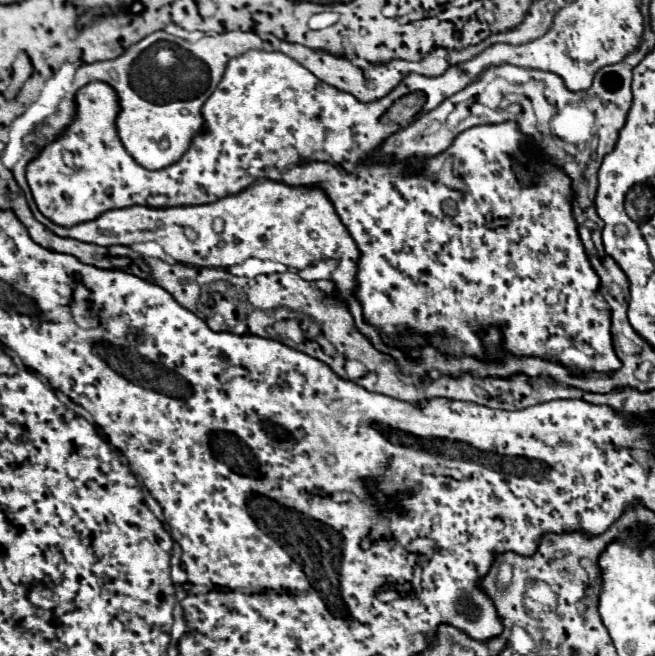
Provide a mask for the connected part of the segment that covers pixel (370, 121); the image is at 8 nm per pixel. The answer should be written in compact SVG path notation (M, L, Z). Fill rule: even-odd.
M248 50L246 54L242 56L236 56L228 62L226 66L226 72L224 72L224 78L220 82L220 86L216 88L216 92L206 100L206 104L202 106L202 116L204 116L204 130L198 132L188 148L188 152L172 166L168 166L166 170L158 170L158 172L150 172L146 168L142 168L140 164L136 164L136 160L126 152L124 144L120 142L118 138L118 132L116 132L116 118L120 114L120 100L118 100L118 94L116 90L106 84L106 82L90 82L86 84L84 88L80 88L76 92L76 116L72 120L72 124L62 132L60 138L56 138L54 142L50 142L48 146L42 148L42 152L30 160L28 164L28 170L26 170L26 178L28 178L28 184L30 184L30 190L32 190L32 196L40 208L40 212L44 216L48 216L52 222L60 224L60 226L72 226L72 224L80 224L84 220L94 220L96 216L100 216L102 212L106 210L112 210L112 208L124 208L124 206L134 206L134 204L146 204L146 198L150 194L164 194L168 196L168 206L186 206L186 204L208 204L208 202L216 202L224 196L230 196L230 194L238 194L240 190L248 188L256 178L270 178L270 180L286 180L288 184L320 184L320 180L324 180L324 184L320 184L320 188L326 190L328 198L332 200L342 224L348 228L348 232L352 234L352 238L356 240L358 248L360 248L360 264L358 264L358 276L356 280L360 280L360 292L358 298L362 302L362 308L364 308L364 316L370 324L376 324L382 328L384 336L388 342L394 342L394 344L402 344L402 346L412 346L412 348L418 348L422 344L432 344L436 348L440 348L442 352L448 352L448 354L454 354L454 356L478 356L478 358L484 358L484 348L482 348L482 342L480 342L480 336L478 332L482 332L484 328L492 326L492 324L498 324L502 326L502 332L504 332L504 348L510 352L510 354L516 354L516 356L526 356L526 354L536 354L536 356L542 356L544 354L544 346L546 342L550 340L550 336L560 336L560 334L566 334L570 340L576 340L576 342L586 342L588 344L588 350L582 352L578 350L576 346L568 346L564 348L562 352L558 352L554 356L554 360L558 362L564 362L566 366L574 368L576 372L586 372L586 370L602 370L602 372L608 372L608 370L618 370L620 368L620 360L616 358L614 354L614 348L612 348L612 334L610 334L610 314L604 312L604 310L596 310L594 308L594 294L600 286L600 278L598 274L594 272L594 268L590 266L588 262L588 256L586 256L586 250L578 238L578 232L576 232L576 220L572 218L572 210L570 210L570 202L572 202L572 188L570 188L570 180L568 176L564 176L562 172L548 172L548 176L540 176L540 174L530 174L530 186L528 184L522 184L518 180L518 174L514 172L514 162L516 162L516 156L518 154L518 134L502 134L502 124L496 124L496 126L478 126L478 128L470 128L466 132L462 132L456 142L446 150L442 152L436 160L426 160L424 162L424 172L420 176L406 176L406 166L404 164L376 164L376 166L360 166L360 158L368 156L368 152L372 152L376 148L376 144L380 144L380 140L384 140L384 136L388 136L390 132L394 132L394 128L398 128L398 124L384 124L382 122L382 116L392 108L392 104L396 100L400 100L402 96L410 94L410 92L422 92L426 96L426 102L422 106L422 110L434 110L438 108L444 100L456 92L460 92L462 88L466 88L470 82L476 80L480 72L480 54L474 56L472 60L466 60L466 62L460 62L460 64L454 64L450 66L442 76L422 76L422 74L408 74L408 78L404 78L390 94L386 94L384 98L380 100L374 100L374 102L358 102L352 94L346 94L346 92L340 92L336 90L334 86L328 86L324 84L322 80L318 80L312 72L308 72L304 66L296 64L296 60L284 56L282 52L264 52L264 50ZM440 158L452 158L454 166L454 174L460 174L464 186L466 186L466 192L458 192L454 188L450 188L448 184L442 182L442 178L438 178L440 174ZM446 200L452 200L456 204L456 214L454 216L448 216L444 212L444 202Z

